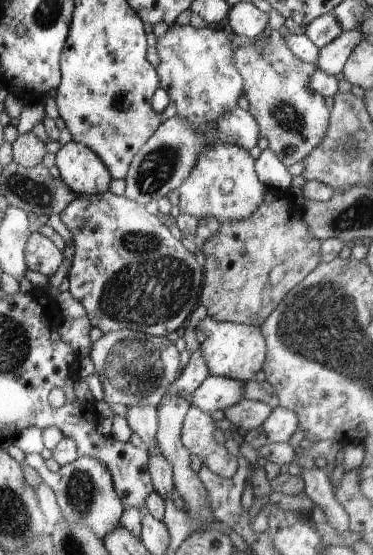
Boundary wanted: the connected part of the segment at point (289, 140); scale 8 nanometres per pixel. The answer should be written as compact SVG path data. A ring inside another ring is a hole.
M272 29L267 40L265 51L260 51L256 44L234 49L234 59L244 80L243 96L249 102L248 111L259 125L260 136L267 138L268 148L287 167L304 160L319 146L329 126L330 111L325 107L325 98L310 87L316 66L297 58L280 31Z

